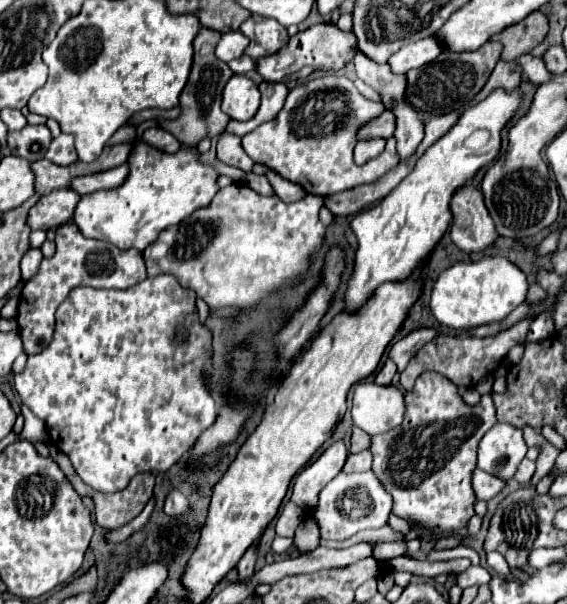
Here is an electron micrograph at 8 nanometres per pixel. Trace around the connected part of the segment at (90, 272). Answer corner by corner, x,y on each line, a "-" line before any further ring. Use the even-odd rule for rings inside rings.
65,223
57,227
55,237
57,251
51,259
43,259
39,273
29,279
21,291
21,303
19,303
19,331
23,337
25,353
33,355
45,349
53,337
55,329
55,311
61,301
69,295
71,289
89,285
97,289
127,289
147,277
145,259
143,253
137,249
117,249
115,245
109,245
105,241
87,239
81,235
75,223

